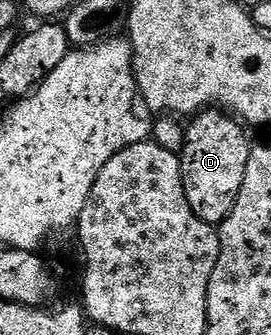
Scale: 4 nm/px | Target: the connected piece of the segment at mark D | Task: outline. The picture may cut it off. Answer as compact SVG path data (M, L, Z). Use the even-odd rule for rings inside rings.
M218 109L200 111L189 120L184 149L180 152L184 197L188 197L188 205L192 205L192 213L200 221L221 225L232 213L236 197L240 197L252 146L251 140L246 140L245 130L239 120Z

